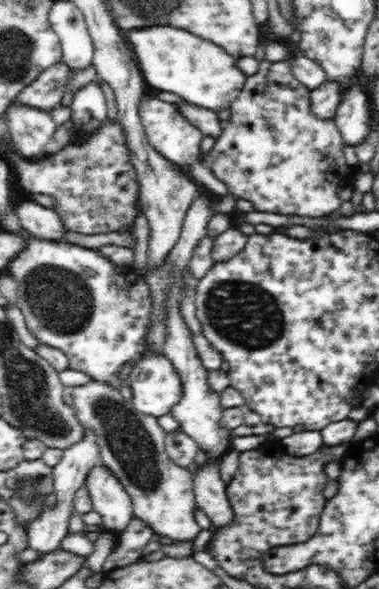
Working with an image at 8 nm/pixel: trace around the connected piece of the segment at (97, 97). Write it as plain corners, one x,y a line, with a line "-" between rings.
96,81
86,84
85,88
74,96
70,108
70,120
74,123
75,134
78,134
78,137
88,137
108,119
106,98

